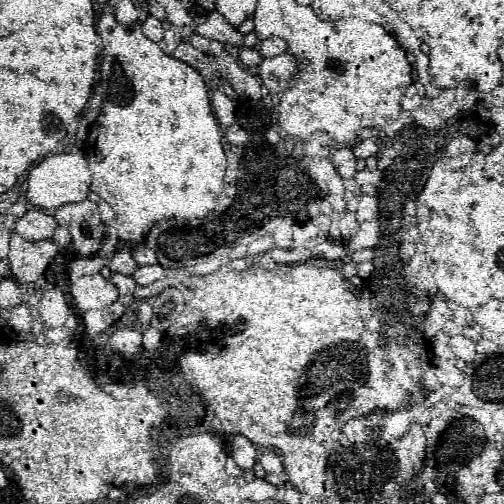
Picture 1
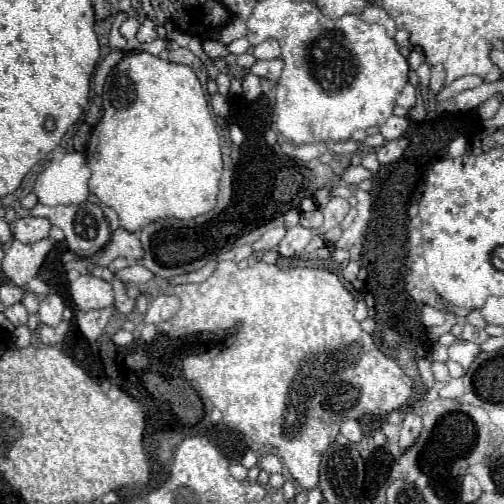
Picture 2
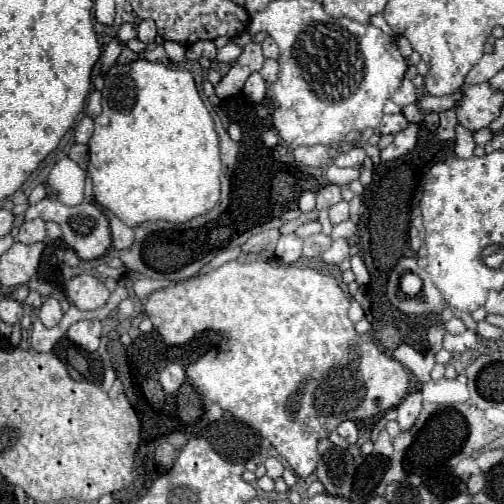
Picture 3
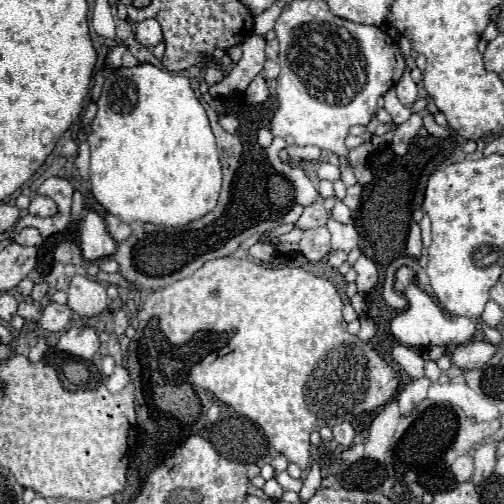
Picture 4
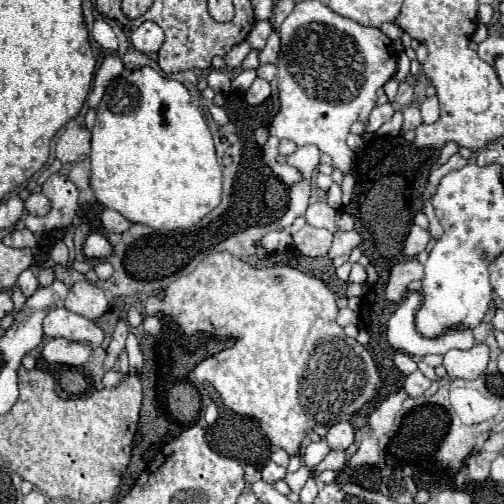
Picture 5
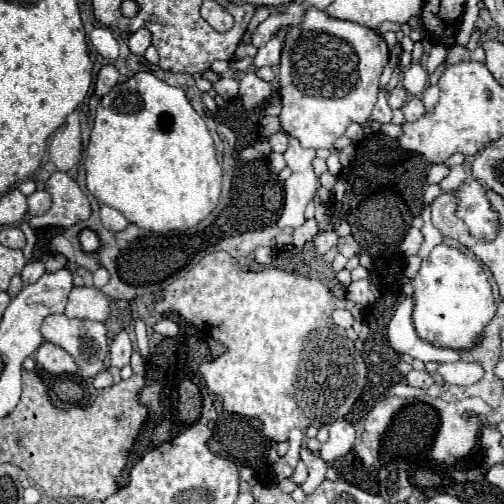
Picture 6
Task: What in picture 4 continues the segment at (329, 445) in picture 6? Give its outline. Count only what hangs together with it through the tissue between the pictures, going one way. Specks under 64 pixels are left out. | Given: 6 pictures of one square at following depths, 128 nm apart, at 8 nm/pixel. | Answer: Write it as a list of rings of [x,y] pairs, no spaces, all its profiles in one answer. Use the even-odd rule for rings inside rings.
[[[342,422],[338,426],[332,428],[334,430],[334,440],[342,446],[352,446],[352,440],[354,440],[354,428],[350,422]]]

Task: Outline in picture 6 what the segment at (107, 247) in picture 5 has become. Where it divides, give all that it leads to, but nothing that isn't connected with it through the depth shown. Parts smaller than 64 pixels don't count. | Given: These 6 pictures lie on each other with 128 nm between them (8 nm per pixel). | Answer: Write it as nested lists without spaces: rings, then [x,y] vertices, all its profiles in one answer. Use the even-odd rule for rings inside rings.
[[[82,230],[80,244],[82,244],[84,252],[96,252],[100,248],[100,238],[92,230]]]

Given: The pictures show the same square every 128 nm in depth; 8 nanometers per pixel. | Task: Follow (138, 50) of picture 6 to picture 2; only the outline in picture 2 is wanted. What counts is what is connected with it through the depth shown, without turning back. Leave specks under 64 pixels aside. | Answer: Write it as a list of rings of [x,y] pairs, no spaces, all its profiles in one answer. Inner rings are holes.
[[[146,18],[146,20],[140,24],[140,30],[138,30],[138,34],[136,34],[136,40],[138,40],[140,44],[144,44],[144,42],[152,42],[152,40],[156,40],[156,38],[158,38],[156,24],[154,24],[150,18]]]

